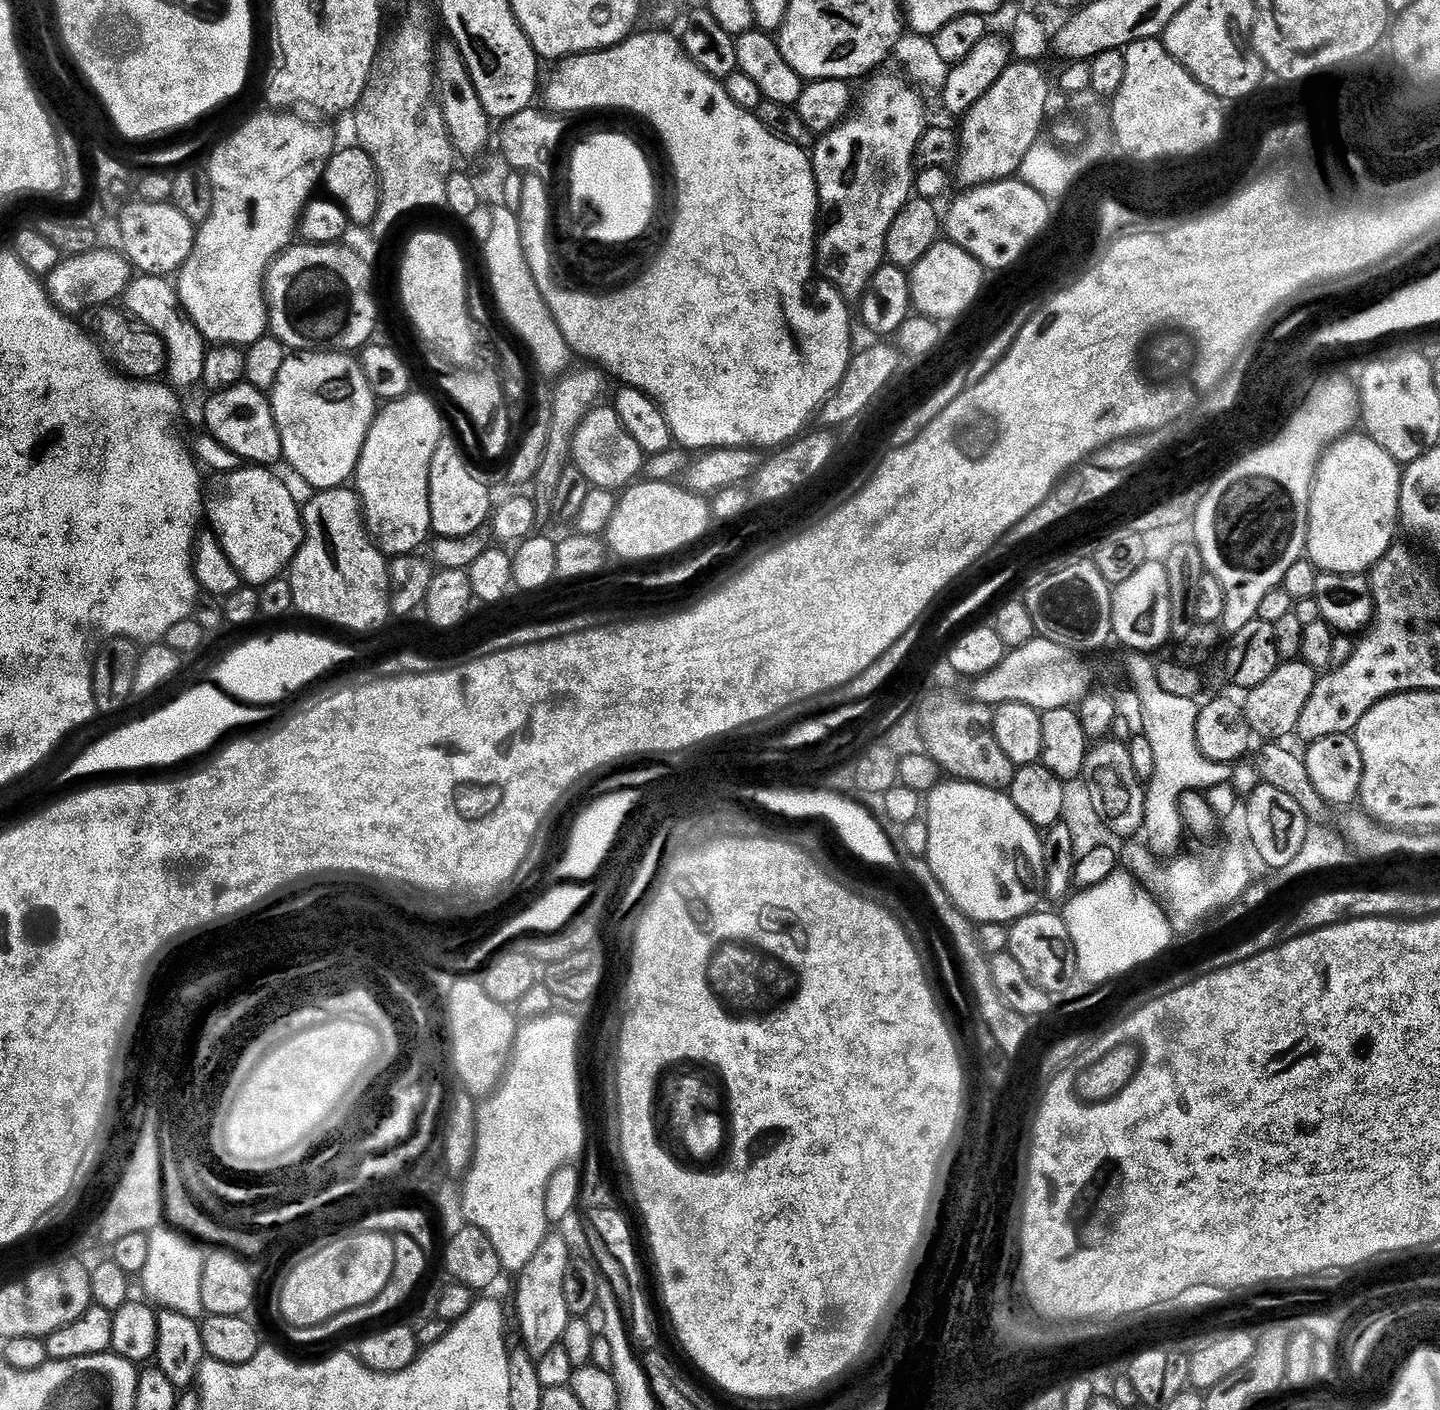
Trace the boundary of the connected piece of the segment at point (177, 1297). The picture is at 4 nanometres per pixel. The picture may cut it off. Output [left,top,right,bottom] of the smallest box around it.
[142,1226,205,1321]

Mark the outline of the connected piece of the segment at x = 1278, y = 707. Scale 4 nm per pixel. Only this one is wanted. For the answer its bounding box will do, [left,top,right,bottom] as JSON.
[1243,660,1317,742]

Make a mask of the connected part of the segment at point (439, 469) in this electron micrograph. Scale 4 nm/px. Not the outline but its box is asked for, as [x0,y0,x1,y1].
[430,434,494,538]

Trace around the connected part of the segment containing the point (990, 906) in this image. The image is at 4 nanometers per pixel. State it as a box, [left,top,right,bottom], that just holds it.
[926,779,1045,925]

